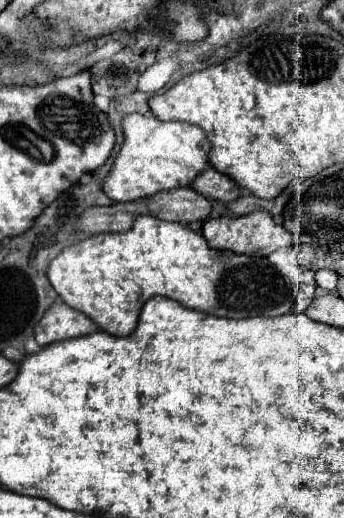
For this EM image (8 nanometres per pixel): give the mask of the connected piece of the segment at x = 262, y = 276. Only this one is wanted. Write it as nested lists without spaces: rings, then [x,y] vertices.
[[[141,215],[135,219],[133,229],[125,233],[101,233],[91,239],[79,241],[73,247],[63,249],[49,265],[47,277],[59,297],[73,309],[85,313],[93,319],[99,329],[109,335],[127,337],[137,327],[137,317],[147,299],[161,295],[179,301],[183,307],[211,313],[215,317],[275,317],[289,313],[293,309],[295,297],[291,285],[285,277],[269,263],[267,257],[247,257],[231,251],[211,249],[203,235],[197,235],[181,223],[161,221],[151,215]]]

